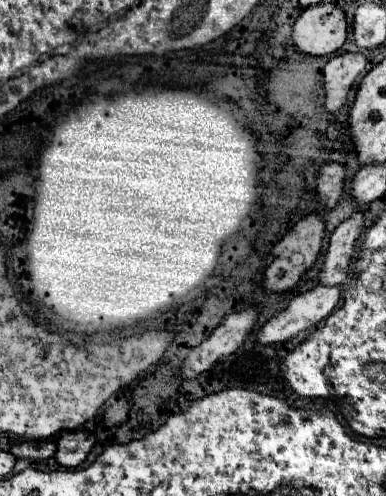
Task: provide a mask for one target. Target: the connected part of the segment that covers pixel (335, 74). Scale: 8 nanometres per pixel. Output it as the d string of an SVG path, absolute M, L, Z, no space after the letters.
M344 54L328 60L324 68L324 96L326 112L336 112L346 102L348 90L354 80L366 68L366 58L362 54Z

